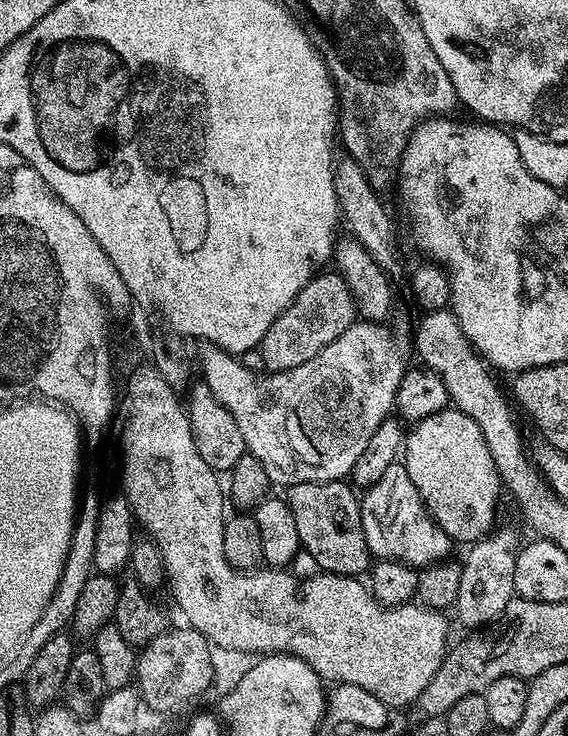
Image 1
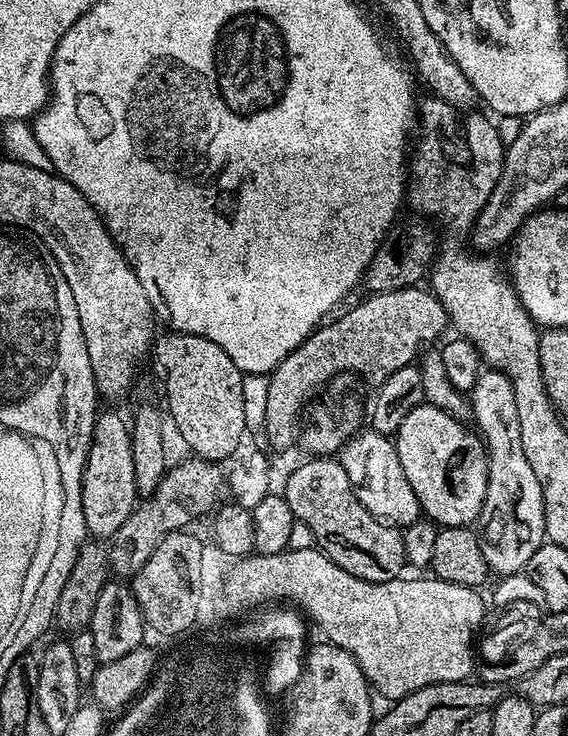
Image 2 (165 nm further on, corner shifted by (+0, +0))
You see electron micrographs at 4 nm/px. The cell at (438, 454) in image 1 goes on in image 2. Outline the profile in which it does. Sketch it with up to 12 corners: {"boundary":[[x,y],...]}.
{"boundary":[[422,403],[394,433],[420,511],[440,528],[480,519],[488,449]]}

